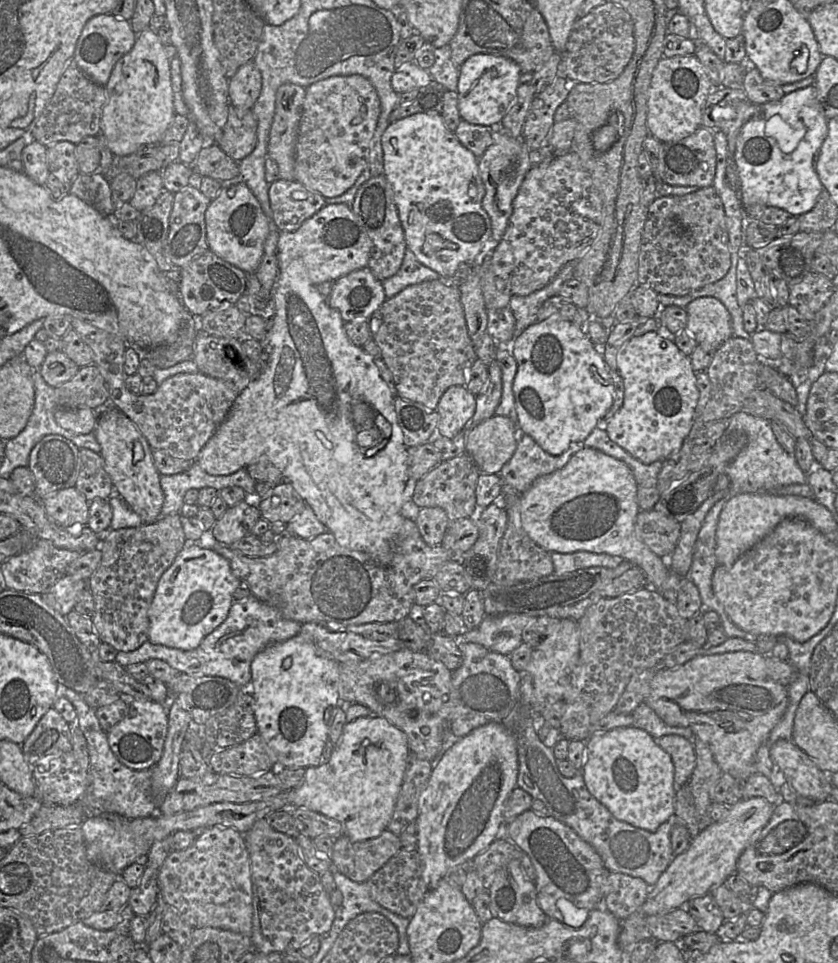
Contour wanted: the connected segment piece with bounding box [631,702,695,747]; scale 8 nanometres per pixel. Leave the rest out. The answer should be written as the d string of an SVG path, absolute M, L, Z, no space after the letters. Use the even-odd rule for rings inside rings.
M642 702L633 712L633 726L648 732L655 740L665 735L680 735L691 741L694 747L694 734L688 727L667 725L647 703Z

